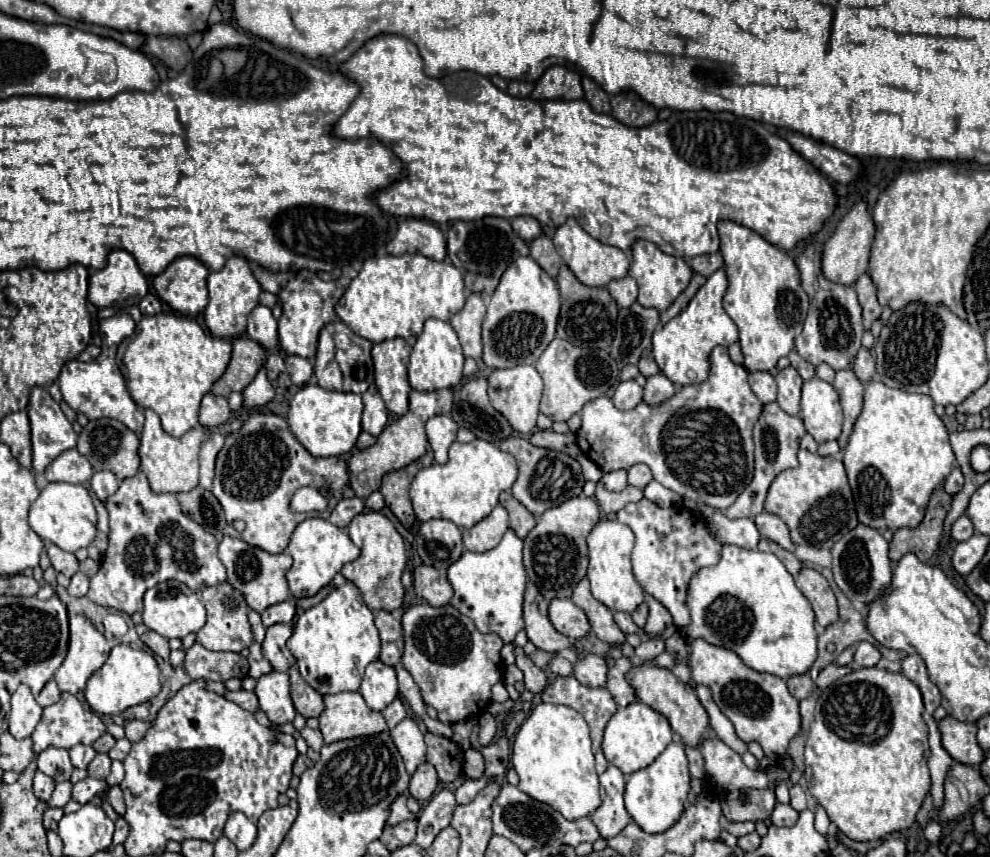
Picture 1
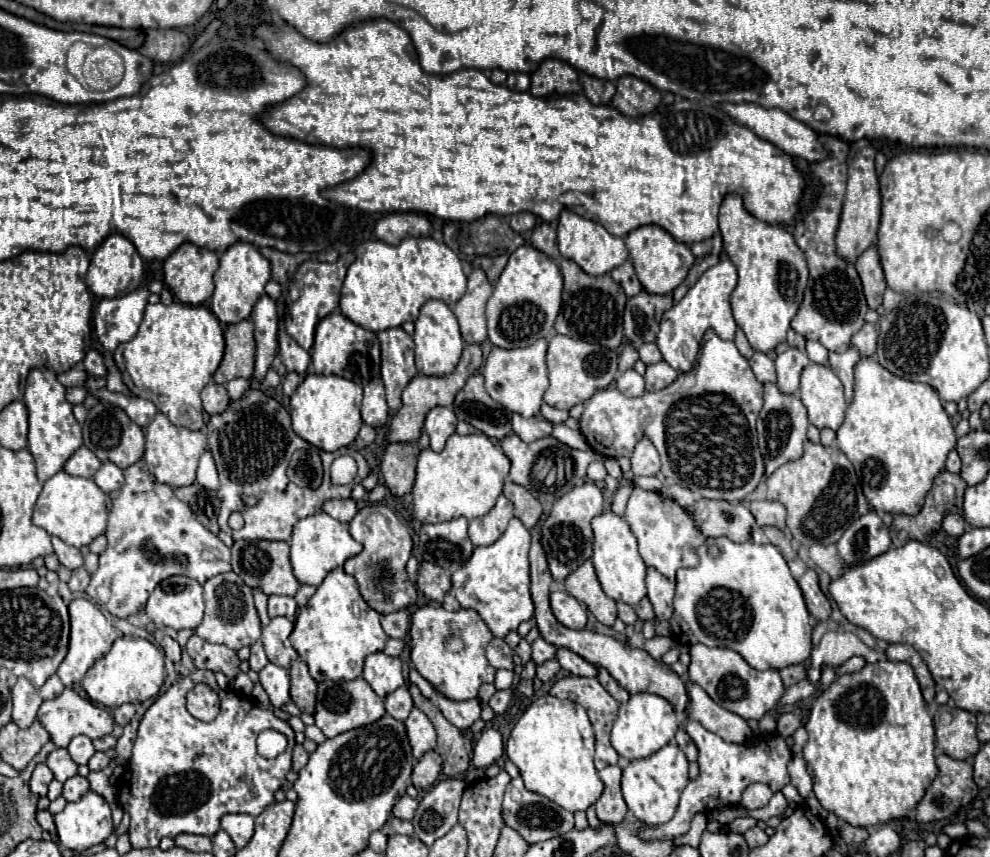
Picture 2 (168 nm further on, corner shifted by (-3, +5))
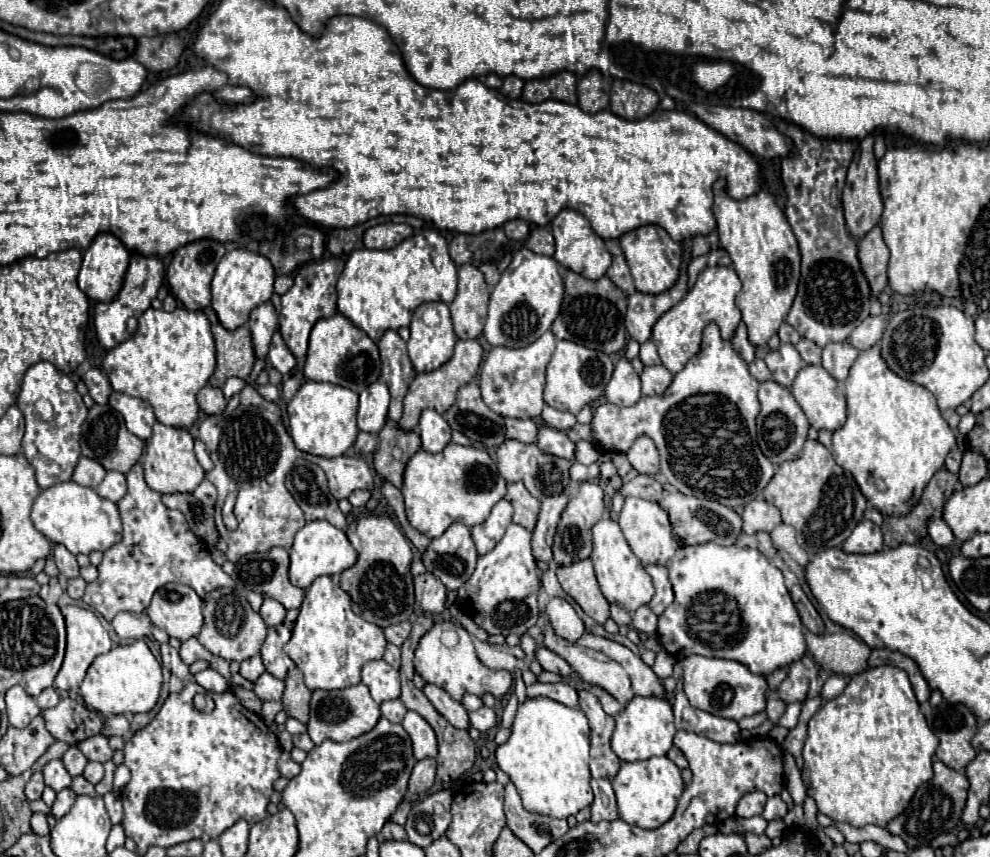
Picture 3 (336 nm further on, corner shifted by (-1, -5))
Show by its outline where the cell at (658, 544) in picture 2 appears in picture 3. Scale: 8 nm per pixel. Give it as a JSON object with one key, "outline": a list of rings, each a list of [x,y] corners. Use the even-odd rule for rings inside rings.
{"outline":[[[633,496],[625,498],[625,504],[623,504],[623,510],[621,510],[621,516],[619,516],[619,526],[621,526],[625,540],[629,542],[631,550],[633,550],[633,554],[639,558],[639,562],[643,566],[649,566],[649,564],[663,566],[663,564],[667,564],[681,546],[675,540],[673,526],[669,522],[669,514],[665,514],[665,510],[657,502],[649,502],[649,500],[633,498]]]}

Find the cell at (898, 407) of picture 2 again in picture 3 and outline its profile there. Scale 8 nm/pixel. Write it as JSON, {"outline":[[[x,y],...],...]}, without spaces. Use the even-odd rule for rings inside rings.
{"outline":[[[879,346],[863,350],[859,358],[853,362],[849,376],[845,380],[845,392],[847,392],[847,422],[833,432],[835,462],[853,474],[867,502],[873,508],[877,508],[883,516],[907,514],[921,500],[921,494],[927,482],[933,478],[933,474],[943,468],[947,454],[955,446],[955,434],[941,416],[935,396],[927,388],[893,374],[885,366],[879,354]]]}

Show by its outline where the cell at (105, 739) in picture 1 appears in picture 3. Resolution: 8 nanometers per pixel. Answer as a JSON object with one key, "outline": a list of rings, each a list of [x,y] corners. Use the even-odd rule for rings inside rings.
{"outline":[[[105,736],[87,738],[87,740],[79,742],[77,746],[79,746],[79,750],[87,756],[87,760],[97,760],[97,762],[101,762],[101,764],[107,762],[107,760],[111,760],[111,756],[113,756],[113,750],[109,748]]]}

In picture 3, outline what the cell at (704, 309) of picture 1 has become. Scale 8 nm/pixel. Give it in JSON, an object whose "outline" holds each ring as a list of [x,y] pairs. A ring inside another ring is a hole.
{"outline":[[[727,266],[705,268],[699,274],[691,292],[657,320],[657,324],[653,326],[651,340],[657,346],[659,358],[669,372],[677,374],[677,370],[683,370],[685,362],[693,354],[697,354],[699,344],[701,344],[701,332],[707,324],[715,322],[721,330],[721,336],[725,340],[731,338],[737,324],[741,322],[741,314],[735,308],[735,296],[739,294],[739,290],[741,290],[741,280],[737,278],[737,272],[733,268],[727,268]]]}

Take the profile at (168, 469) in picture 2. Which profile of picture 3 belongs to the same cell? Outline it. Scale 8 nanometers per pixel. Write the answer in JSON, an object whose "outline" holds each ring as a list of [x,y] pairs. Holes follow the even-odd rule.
{"outline":[[[161,422],[155,424],[153,436],[147,440],[145,454],[141,458],[143,470],[147,476],[147,484],[151,490],[159,494],[175,494],[175,492],[193,492],[201,480],[205,478],[205,472],[201,464],[195,458],[193,452],[193,436],[185,430],[165,426]]]}

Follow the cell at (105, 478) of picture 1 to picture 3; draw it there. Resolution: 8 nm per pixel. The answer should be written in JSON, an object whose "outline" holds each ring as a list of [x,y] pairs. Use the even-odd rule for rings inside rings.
{"outline":[[[107,472],[103,482],[97,486],[97,494],[111,502],[121,500],[125,496],[125,492],[127,492],[125,474],[121,474],[121,472]]]}

